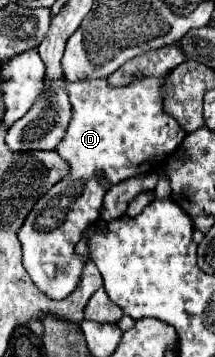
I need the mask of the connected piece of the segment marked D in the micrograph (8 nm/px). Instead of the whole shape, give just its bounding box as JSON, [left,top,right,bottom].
[19,78,187,300]

